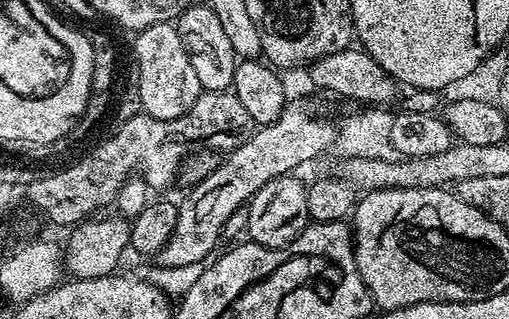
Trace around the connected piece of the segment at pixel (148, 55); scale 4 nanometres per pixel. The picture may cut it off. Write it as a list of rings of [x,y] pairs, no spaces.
[[[172,22],[150,24],[145,30],[139,31],[135,38],[134,66],[138,70],[143,113],[158,120],[174,120],[190,112],[202,91],[198,84],[198,76],[190,65],[190,56],[186,56],[186,48],[182,48],[182,36],[178,36],[175,25]]]

